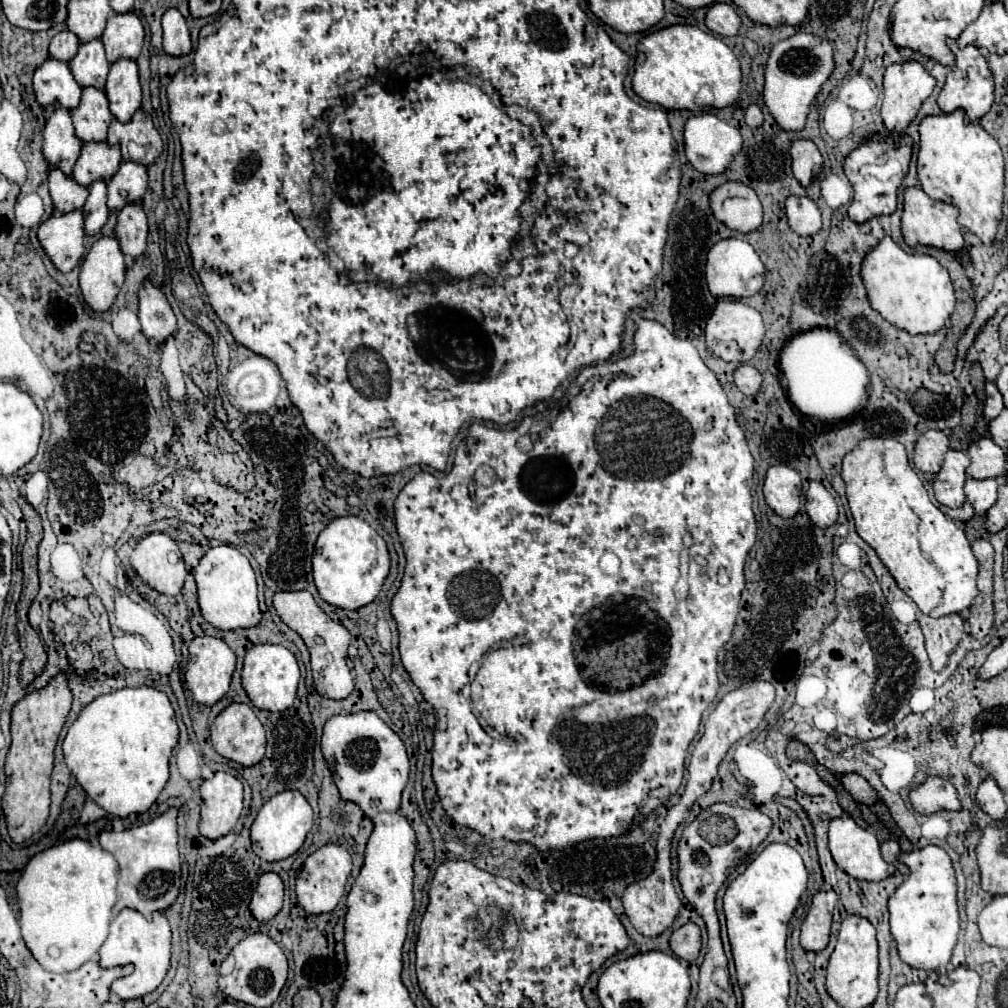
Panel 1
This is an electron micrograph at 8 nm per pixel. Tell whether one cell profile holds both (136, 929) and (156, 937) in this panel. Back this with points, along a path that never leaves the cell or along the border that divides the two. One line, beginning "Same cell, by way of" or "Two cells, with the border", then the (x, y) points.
Same cell, by way of (146, 935)

